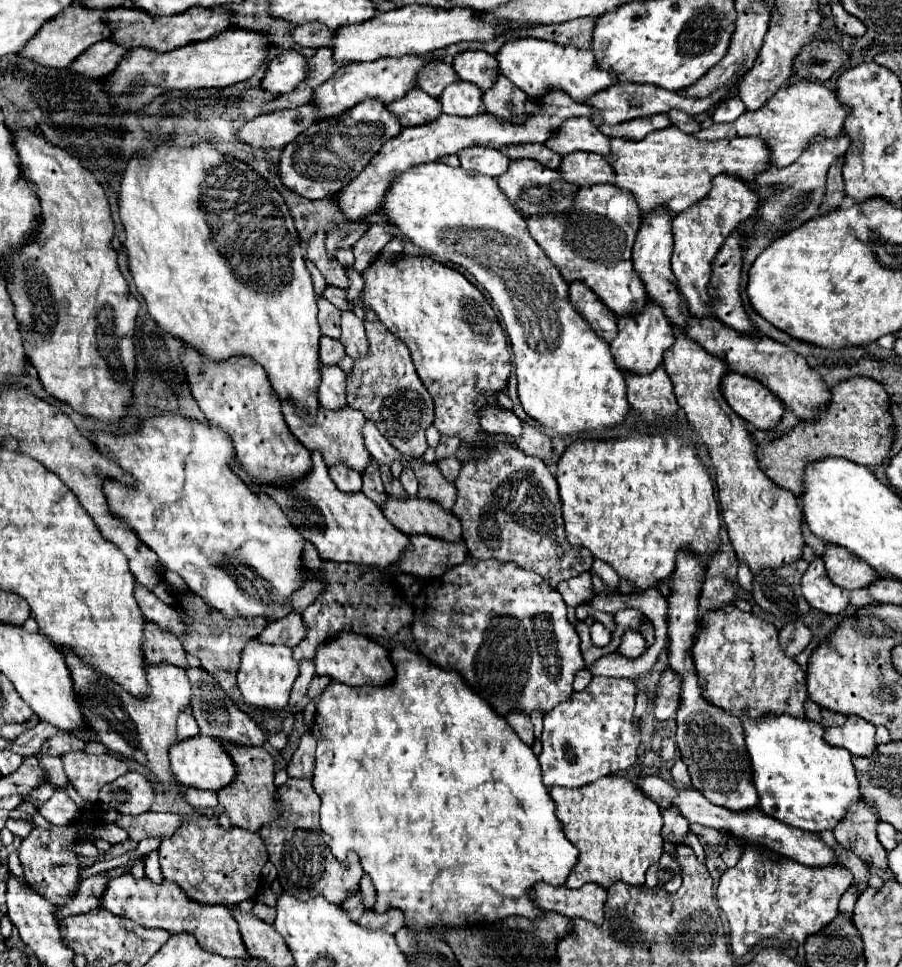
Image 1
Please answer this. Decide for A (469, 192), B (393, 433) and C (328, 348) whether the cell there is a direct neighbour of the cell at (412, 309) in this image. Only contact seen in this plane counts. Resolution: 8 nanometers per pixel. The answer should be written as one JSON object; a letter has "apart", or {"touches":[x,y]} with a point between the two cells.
{"A":{"touches":[508,344]},"B":{"touches":[412,364]},"C":"apart"}

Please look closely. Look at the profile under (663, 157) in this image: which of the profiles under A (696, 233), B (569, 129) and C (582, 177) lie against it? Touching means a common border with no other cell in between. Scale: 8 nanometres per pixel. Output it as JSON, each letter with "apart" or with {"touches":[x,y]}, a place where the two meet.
{"A":{"touches":[711,186]},"B":{"touches":[610,148]},"C":{"touches":[612,168]}}

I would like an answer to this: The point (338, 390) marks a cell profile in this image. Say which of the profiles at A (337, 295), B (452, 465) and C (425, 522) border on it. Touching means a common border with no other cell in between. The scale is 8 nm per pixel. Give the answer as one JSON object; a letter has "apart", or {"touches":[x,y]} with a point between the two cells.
{"A":"apart","B":"apart","C":"apart"}

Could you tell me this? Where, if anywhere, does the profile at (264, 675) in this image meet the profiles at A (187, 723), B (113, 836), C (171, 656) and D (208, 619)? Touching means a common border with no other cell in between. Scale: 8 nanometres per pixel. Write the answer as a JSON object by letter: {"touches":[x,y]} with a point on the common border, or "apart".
{"A":"apart","B":"apart","C":"apart","D":{"touches":[239,665]}}

